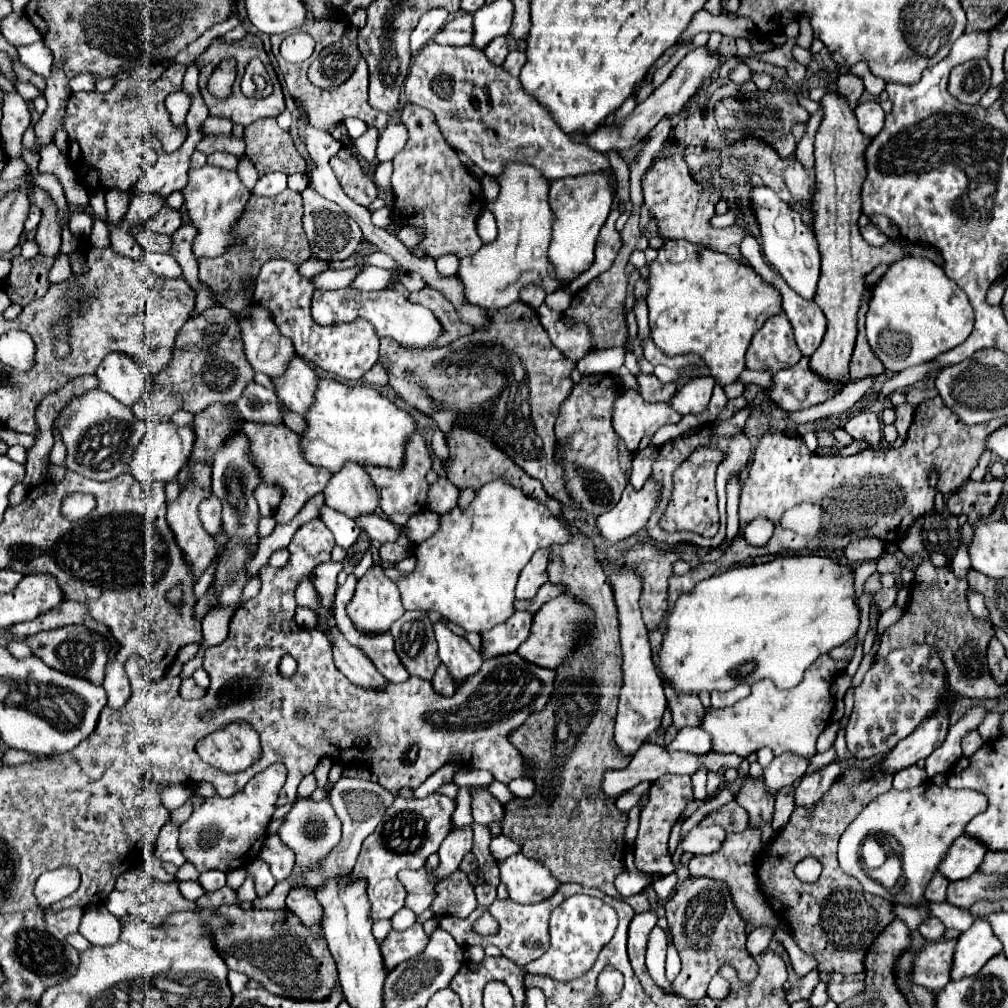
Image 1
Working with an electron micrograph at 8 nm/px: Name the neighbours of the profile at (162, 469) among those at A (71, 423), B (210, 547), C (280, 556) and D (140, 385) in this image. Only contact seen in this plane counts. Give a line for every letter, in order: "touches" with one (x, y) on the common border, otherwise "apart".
A: touches (133, 453)
B: touches (180, 471)
C: apart
D: apart

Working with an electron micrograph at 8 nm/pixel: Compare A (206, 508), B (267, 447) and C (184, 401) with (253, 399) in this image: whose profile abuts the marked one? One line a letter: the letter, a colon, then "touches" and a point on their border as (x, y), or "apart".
A: apart
B: touches (264, 422)
C: touches (243, 391)

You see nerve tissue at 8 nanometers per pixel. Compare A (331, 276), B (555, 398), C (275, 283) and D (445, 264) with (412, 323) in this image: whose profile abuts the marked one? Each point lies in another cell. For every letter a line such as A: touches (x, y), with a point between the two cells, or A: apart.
A: touches (331, 289)
B: touches (404, 345)
C: touches (342, 322)
D: apart

